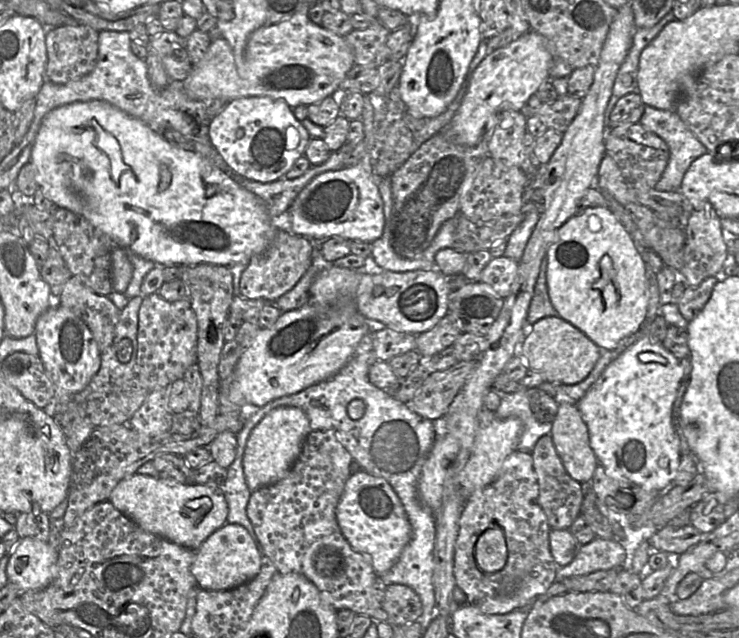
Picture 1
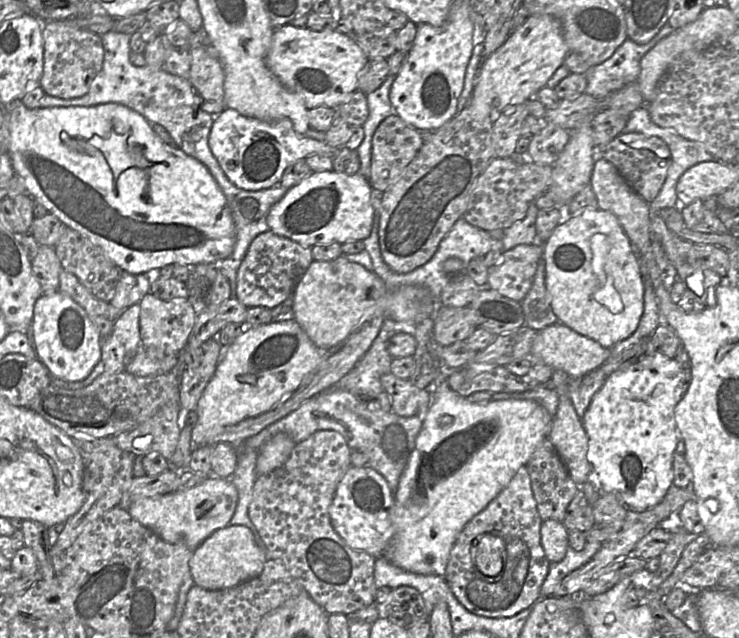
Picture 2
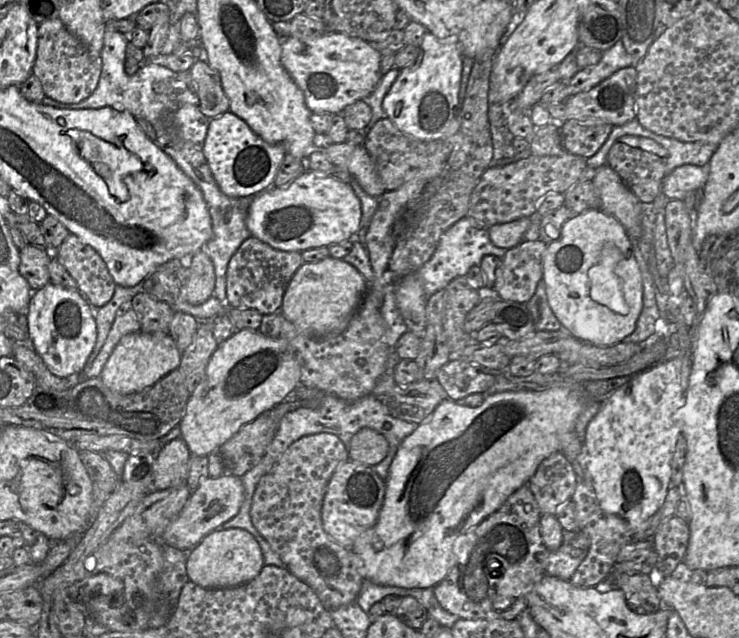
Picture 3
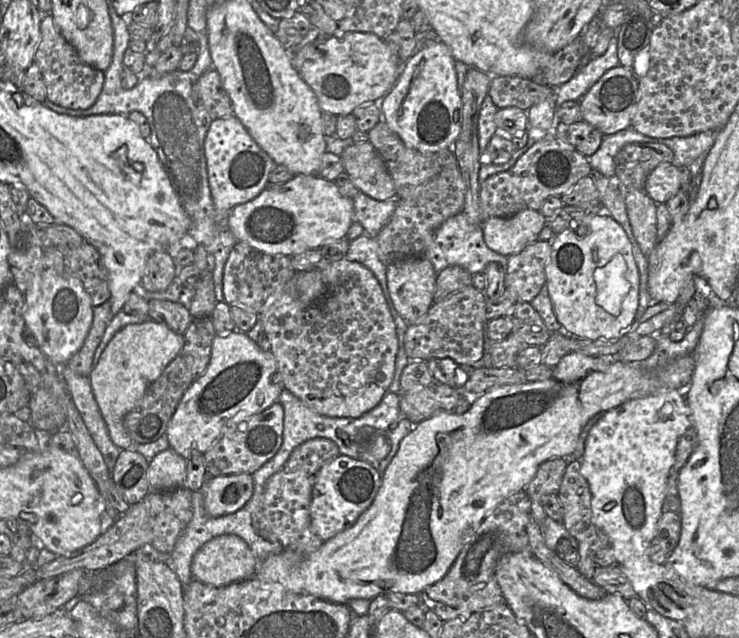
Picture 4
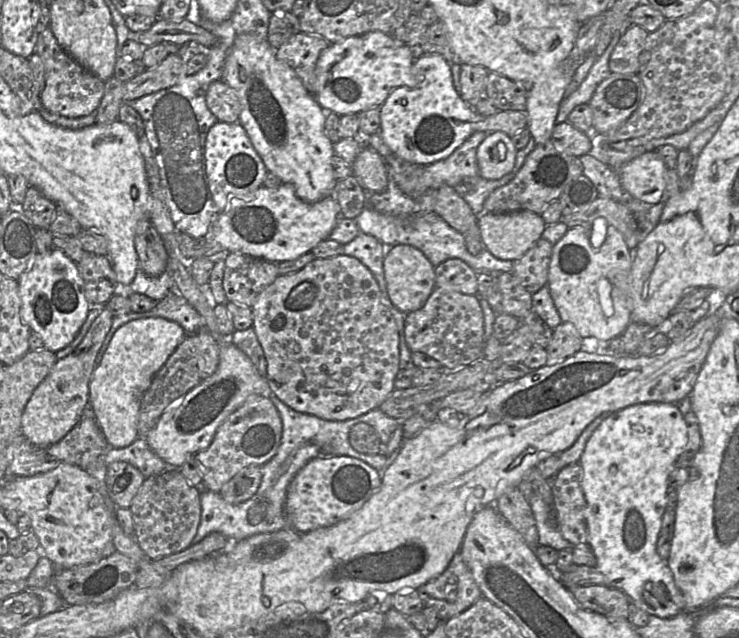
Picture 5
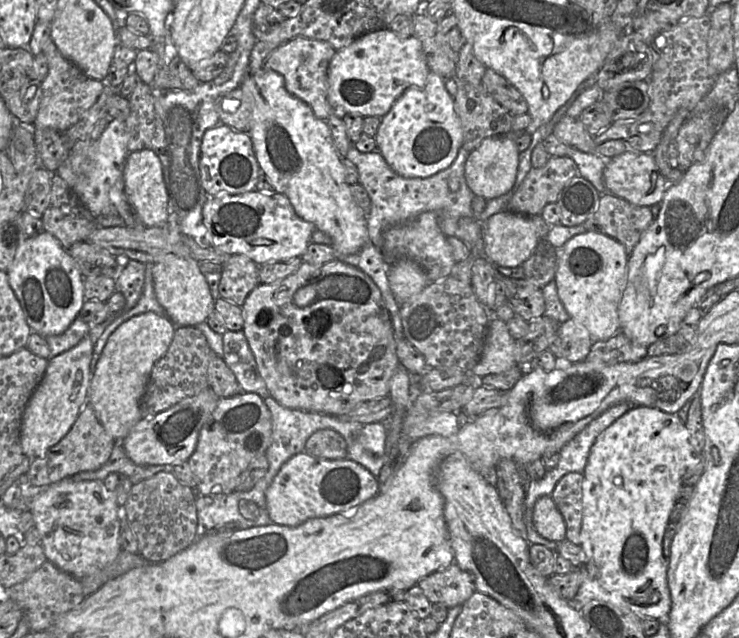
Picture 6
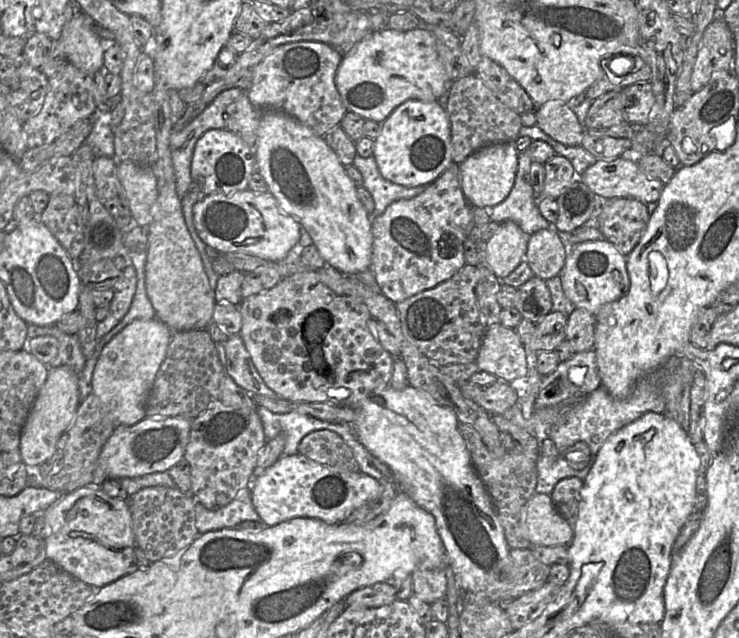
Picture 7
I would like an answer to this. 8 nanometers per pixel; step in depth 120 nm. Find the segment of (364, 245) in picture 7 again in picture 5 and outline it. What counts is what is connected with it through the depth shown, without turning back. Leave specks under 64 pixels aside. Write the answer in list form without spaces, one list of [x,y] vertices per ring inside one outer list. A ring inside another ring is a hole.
[[[249,34],[239,35],[238,37],[236,37],[225,59],[221,80],[224,80],[224,82],[236,93],[241,105],[241,112],[238,122],[240,122],[240,124],[245,129],[247,135],[249,136],[252,142],[254,149],[262,159],[267,170],[275,174],[277,177],[279,177],[282,183],[291,184],[295,189],[296,195],[301,200],[309,203],[317,202],[325,197],[334,196],[334,187],[337,182],[337,180],[334,177],[332,166],[332,158],[334,156],[333,144],[325,134],[326,111],[316,101],[315,96],[308,92],[308,90],[304,87],[302,81],[297,76],[295,71],[287,63],[279,60],[276,57],[275,50],[277,49],[274,49],[268,43],[267,40],[261,40]]]

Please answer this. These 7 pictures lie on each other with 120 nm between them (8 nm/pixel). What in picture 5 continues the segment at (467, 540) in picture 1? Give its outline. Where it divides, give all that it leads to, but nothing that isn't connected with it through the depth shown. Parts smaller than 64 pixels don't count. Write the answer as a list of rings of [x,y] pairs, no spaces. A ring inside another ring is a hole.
[[[460,551],[453,556],[441,575],[417,590],[425,607],[432,607],[441,620],[446,621],[483,596]]]

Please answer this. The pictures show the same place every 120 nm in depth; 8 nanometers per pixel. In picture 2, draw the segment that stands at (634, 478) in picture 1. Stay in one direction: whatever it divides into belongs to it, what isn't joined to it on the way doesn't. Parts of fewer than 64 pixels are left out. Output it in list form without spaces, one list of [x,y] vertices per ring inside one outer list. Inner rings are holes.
[[[643,354],[637,360],[613,371],[595,393],[584,416],[583,427],[588,436],[587,458],[598,474],[602,489],[619,493],[625,506],[643,512],[658,504],[673,484],[673,456],[678,443],[678,427],[674,410],[687,387],[685,369],[664,354]]]

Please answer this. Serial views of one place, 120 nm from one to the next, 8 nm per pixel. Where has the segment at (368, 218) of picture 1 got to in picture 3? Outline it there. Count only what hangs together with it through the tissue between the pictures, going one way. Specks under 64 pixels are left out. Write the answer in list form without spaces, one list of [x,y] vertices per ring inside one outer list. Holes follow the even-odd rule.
[[[307,170],[286,186],[272,186],[254,196],[246,226],[250,237],[274,249],[303,252],[349,241],[361,228],[361,216],[360,200],[350,184]]]

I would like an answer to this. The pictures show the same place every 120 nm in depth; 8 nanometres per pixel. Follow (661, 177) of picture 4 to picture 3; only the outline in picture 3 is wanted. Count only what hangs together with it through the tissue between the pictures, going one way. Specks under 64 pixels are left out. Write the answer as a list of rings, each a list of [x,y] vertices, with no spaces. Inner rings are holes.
[[[682,165],[666,175],[662,183],[662,193],[668,200],[684,200],[690,191],[703,188],[707,178],[707,168]]]

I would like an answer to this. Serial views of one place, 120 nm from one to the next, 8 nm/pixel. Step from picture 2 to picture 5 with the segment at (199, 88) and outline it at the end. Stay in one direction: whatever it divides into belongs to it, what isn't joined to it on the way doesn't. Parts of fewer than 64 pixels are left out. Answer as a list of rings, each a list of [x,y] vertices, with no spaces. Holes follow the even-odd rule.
[[[224,80],[213,81],[206,91],[206,104],[218,121],[236,123],[239,121],[241,105],[234,90]]]

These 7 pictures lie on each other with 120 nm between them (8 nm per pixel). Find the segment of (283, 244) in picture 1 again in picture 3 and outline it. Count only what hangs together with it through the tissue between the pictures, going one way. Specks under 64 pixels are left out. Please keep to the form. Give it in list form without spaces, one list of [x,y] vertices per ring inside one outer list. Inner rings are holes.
[[[255,237],[247,238],[228,264],[226,303],[232,308],[256,309],[262,315],[280,312],[287,286],[302,264],[301,252],[277,250]]]

